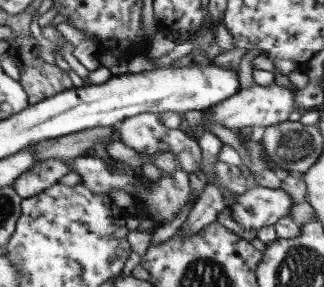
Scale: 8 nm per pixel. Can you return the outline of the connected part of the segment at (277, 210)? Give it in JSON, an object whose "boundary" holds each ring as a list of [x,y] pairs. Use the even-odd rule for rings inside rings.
{"boundary":[[[257,185],[249,187],[244,194],[237,194],[235,204],[228,206],[232,219],[241,224],[245,230],[253,229],[257,232],[264,226],[271,226],[277,223],[280,219],[291,214],[293,208],[293,197],[283,189],[270,189]]]}

